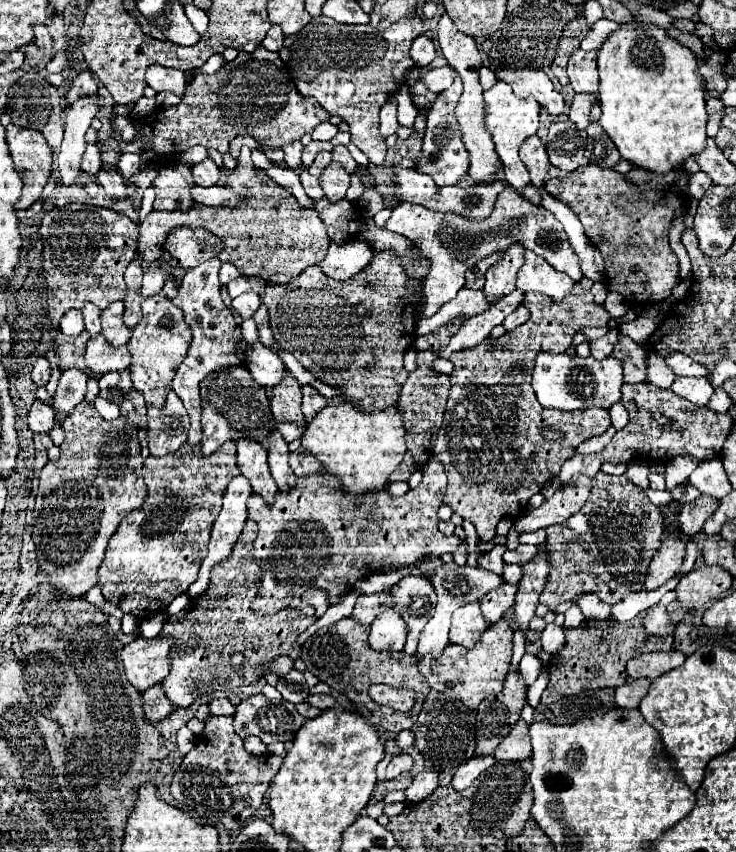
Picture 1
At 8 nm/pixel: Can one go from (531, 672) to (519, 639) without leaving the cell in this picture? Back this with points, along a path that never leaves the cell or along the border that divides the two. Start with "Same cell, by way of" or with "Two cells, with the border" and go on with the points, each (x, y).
Two cells, with the border (517, 669), (519, 663), (521, 662), (521, 659), (523, 658), (523, 655), (526, 652)

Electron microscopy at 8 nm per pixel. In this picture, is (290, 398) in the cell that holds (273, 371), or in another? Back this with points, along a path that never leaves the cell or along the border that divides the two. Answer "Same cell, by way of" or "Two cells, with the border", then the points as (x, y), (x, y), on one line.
Two cells, with the border (270, 388), (273, 388), (275, 385), (278, 385), (285, 380), (286, 370)

